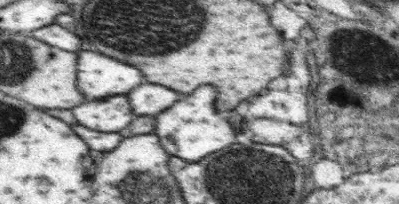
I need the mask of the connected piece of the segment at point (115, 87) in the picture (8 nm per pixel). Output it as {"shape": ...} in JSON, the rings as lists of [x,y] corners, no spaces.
{"shape":[[[81,51],[79,53],[79,73],[77,73],[79,89],[85,93],[85,99],[101,99],[109,95],[125,95],[131,89],[143,83],[143,73],[127,63],[121,63],[113,57],[105,57],[95,51]]]}

